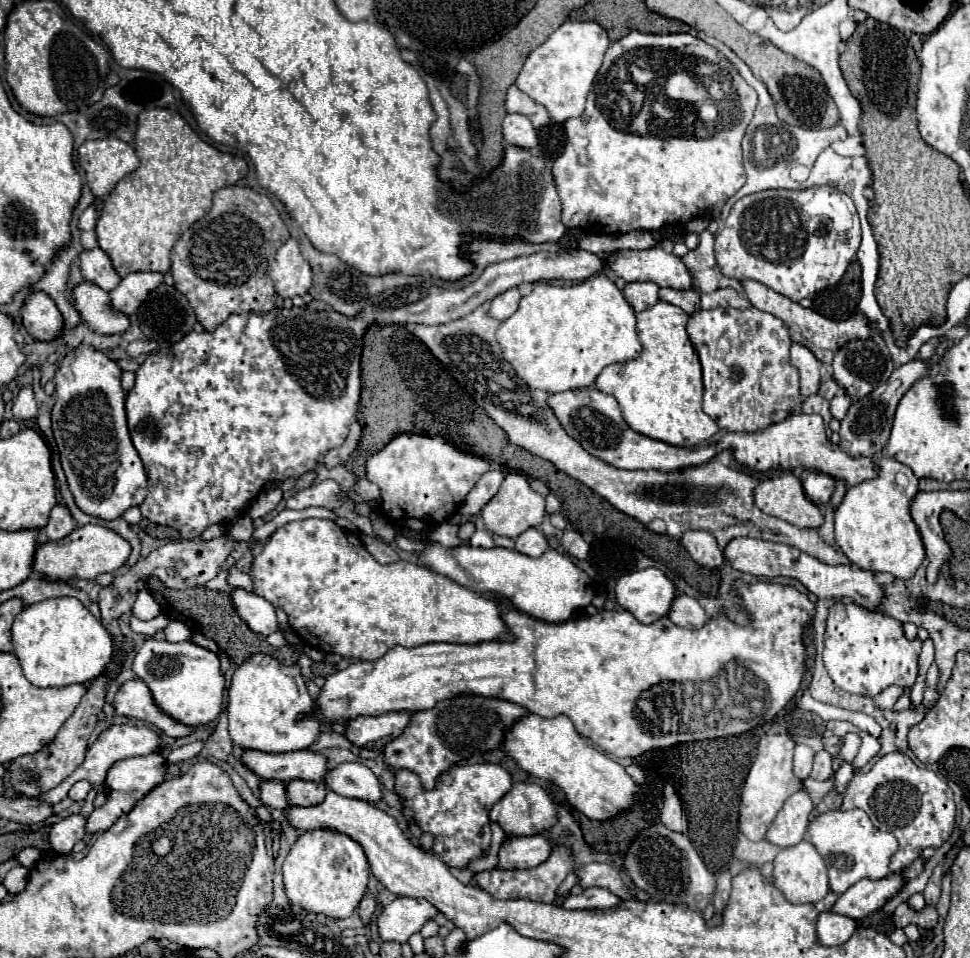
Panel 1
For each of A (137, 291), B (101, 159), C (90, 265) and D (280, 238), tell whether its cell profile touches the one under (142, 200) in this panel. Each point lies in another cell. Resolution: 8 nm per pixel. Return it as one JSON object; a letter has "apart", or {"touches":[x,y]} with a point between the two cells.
{"A":{"touches":[142,270]},"B":{"touches":[128,172]},"C":{"touches":[111,261]},"D":{"touches":[195,221]}}

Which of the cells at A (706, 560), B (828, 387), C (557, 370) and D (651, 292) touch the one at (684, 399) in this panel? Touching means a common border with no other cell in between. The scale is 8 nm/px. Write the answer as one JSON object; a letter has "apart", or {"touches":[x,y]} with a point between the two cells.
{"A":"apart","B":"apart","C":{"touches":[624,360]},"D":{"touches":[647,308]}}

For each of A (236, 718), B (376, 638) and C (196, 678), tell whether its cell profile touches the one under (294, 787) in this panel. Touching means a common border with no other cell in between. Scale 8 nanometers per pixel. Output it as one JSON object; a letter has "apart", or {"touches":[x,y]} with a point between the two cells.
{"A":"apart","B":"apart","C":"apart"}

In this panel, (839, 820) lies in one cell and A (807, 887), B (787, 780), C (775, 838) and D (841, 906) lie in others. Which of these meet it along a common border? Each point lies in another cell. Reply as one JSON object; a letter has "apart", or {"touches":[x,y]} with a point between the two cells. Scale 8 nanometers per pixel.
{"A":{"touches":[822,859]},"B":"apart","C":{"touches":[807,828]},"D":{"touches":[865,878]}}

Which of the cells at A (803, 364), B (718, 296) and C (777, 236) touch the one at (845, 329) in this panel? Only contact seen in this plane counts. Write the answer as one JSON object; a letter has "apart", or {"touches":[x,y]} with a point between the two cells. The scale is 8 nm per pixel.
{"A":{"touches":[809,350]},"B":{"touches":[747,298]},"C":{"touches":[770,288]}}

